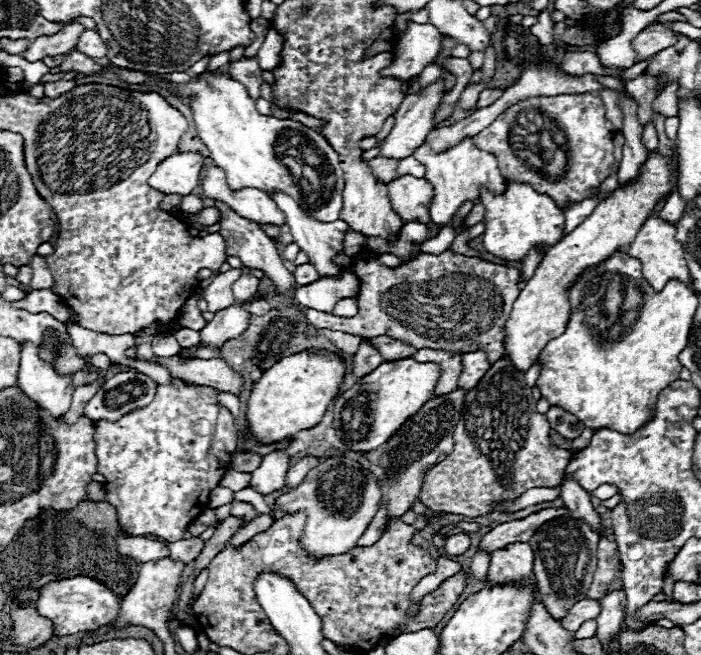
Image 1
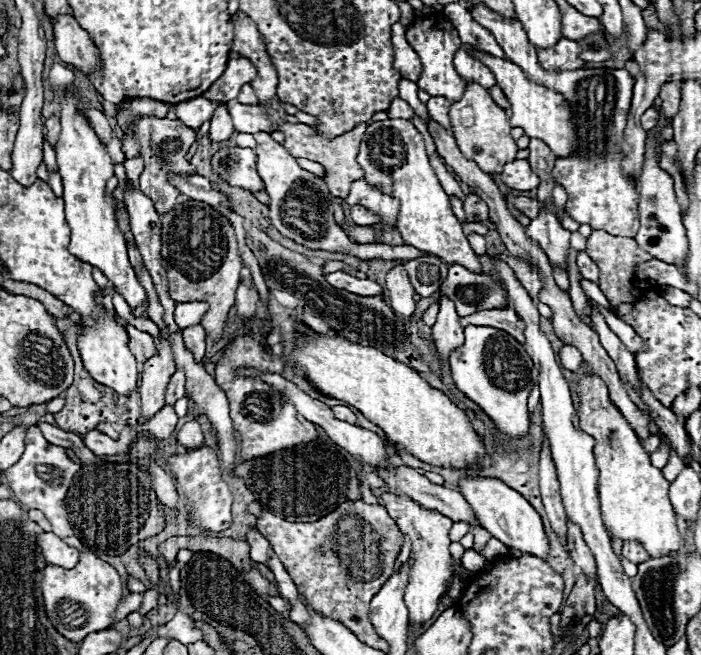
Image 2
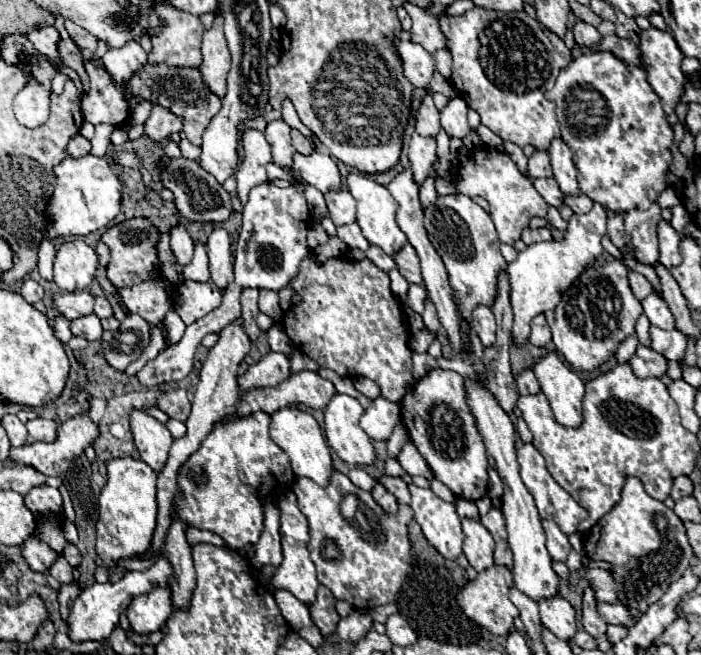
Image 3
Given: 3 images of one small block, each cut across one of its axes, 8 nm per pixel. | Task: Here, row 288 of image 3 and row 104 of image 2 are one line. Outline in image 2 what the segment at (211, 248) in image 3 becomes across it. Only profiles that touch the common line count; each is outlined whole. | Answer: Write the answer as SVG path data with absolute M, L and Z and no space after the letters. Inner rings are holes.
M220 104L212 116L212 126L210 126L210 140L212 142L224 142L230 140L230 136L234 134L234 126L232 126L232 118L226 110L224 104Z

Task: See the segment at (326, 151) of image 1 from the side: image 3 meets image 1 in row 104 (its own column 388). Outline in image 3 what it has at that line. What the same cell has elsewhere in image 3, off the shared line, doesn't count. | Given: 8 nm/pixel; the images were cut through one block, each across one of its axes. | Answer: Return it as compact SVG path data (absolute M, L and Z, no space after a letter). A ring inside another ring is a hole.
M352 172L352 174L346 178L346 182L348 182L350 194L352 194L354 200L358 202L358 224L360 224L360 228L362 228L364 238L366 238L370 244L382 248L382 250L384 250L386 254L390 254L390 256L394 256L396 252L400 252L402 246L404 246L408 240L406 240L406 234L404 234L404 232L398 228L398 224L396 224L396 208L398 208L398 204L396 204L396 200L392 198L392 194L386 190L386 186L376 184L370 176L360 174L360 172Z

